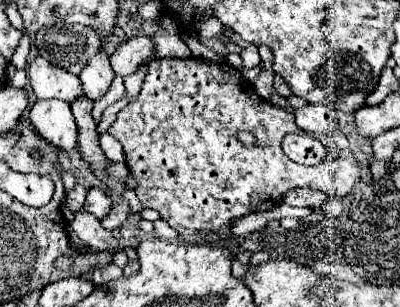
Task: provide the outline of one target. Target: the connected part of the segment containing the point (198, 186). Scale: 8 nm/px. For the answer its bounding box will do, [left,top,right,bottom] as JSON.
[108,58,360,242]

